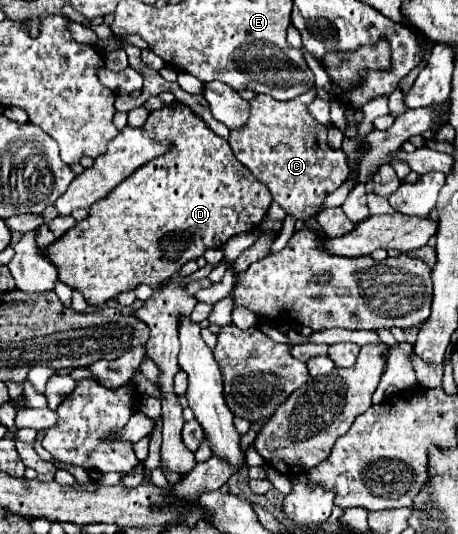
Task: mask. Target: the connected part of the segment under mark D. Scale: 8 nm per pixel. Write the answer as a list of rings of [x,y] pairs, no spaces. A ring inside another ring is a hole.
[[[180,104],[178,108],[154,110],[142,130],[146,130],[146,134],[170,138],[170,142],[174,142],[172,150],[138,168],[106,198],[98,200],[88,210],[86,220],[76,222],[76,226],[62,238],[42,250],[42,254],[56,266],[58,280],[72,290],[78,290],[90,306],[102,306],[120,292],[134,290],[140,284],[152,288],[164,284],[188,260],[200,258],[208,248],[222,248],[232,236],[260,226],[272,202],[270,192],[236,160],[230,144],[218,138],[188,106]]]

